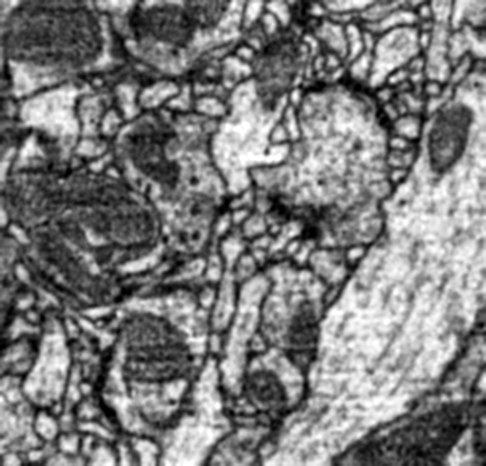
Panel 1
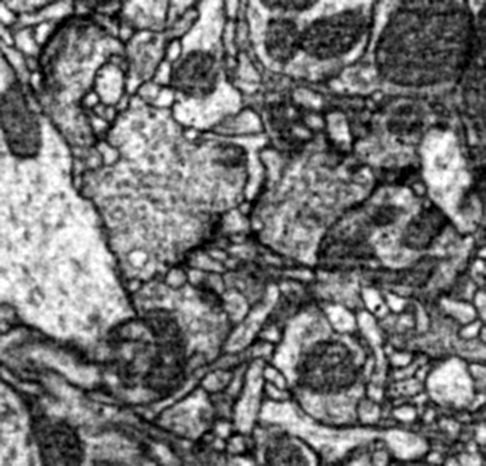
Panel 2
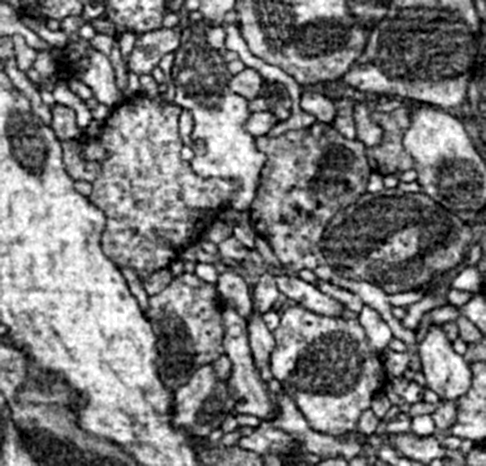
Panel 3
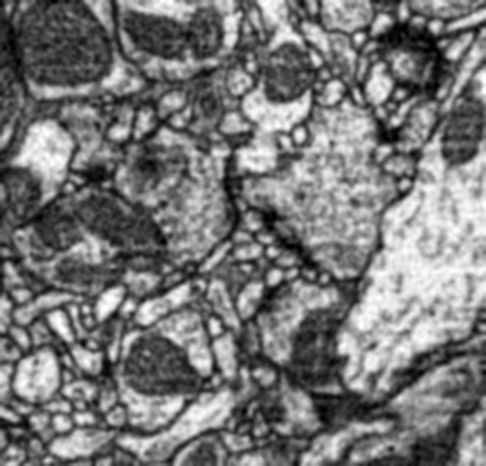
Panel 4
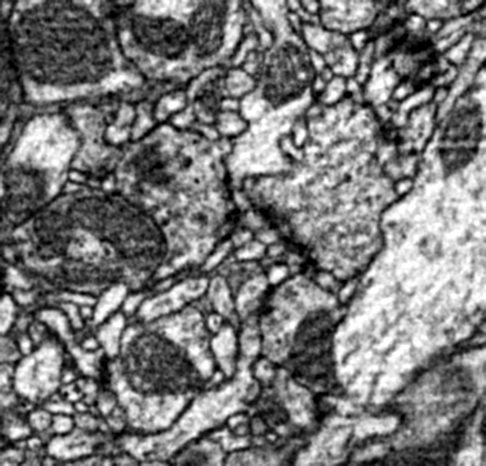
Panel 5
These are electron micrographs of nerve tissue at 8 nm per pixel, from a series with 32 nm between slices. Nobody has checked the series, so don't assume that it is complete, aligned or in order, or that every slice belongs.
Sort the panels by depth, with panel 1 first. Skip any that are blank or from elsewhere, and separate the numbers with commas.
1, 3, 5, 4, 2

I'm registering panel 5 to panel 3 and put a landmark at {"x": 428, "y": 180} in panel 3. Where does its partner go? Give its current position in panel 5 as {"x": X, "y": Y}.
{"x": 57, "y": 180}

